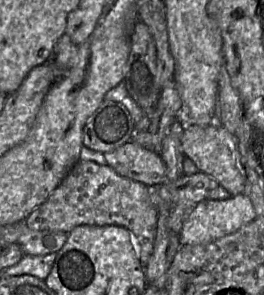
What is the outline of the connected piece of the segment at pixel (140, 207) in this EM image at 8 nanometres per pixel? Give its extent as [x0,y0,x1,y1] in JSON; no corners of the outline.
[26,160,158,266]

